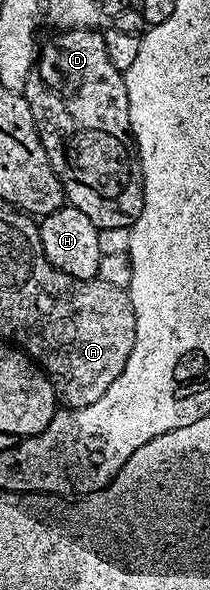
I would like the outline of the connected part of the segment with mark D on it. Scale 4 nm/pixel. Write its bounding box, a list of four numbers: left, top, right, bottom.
[22,28,143,228]

